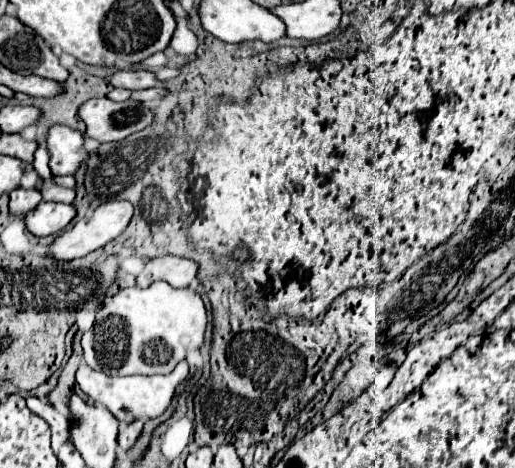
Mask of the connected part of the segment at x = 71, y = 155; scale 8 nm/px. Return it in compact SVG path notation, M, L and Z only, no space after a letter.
M53 125L53 127L49 127L47 149L49 149L49 155L51 155L51 159L49 159L51 173L53 175L73 175L77 171L77 167L81 163L85 163L85 159L87 159L87 153L79 151L81 145L83 145L83 135L79 131L73 131L73 129L65 127L65 125Z

